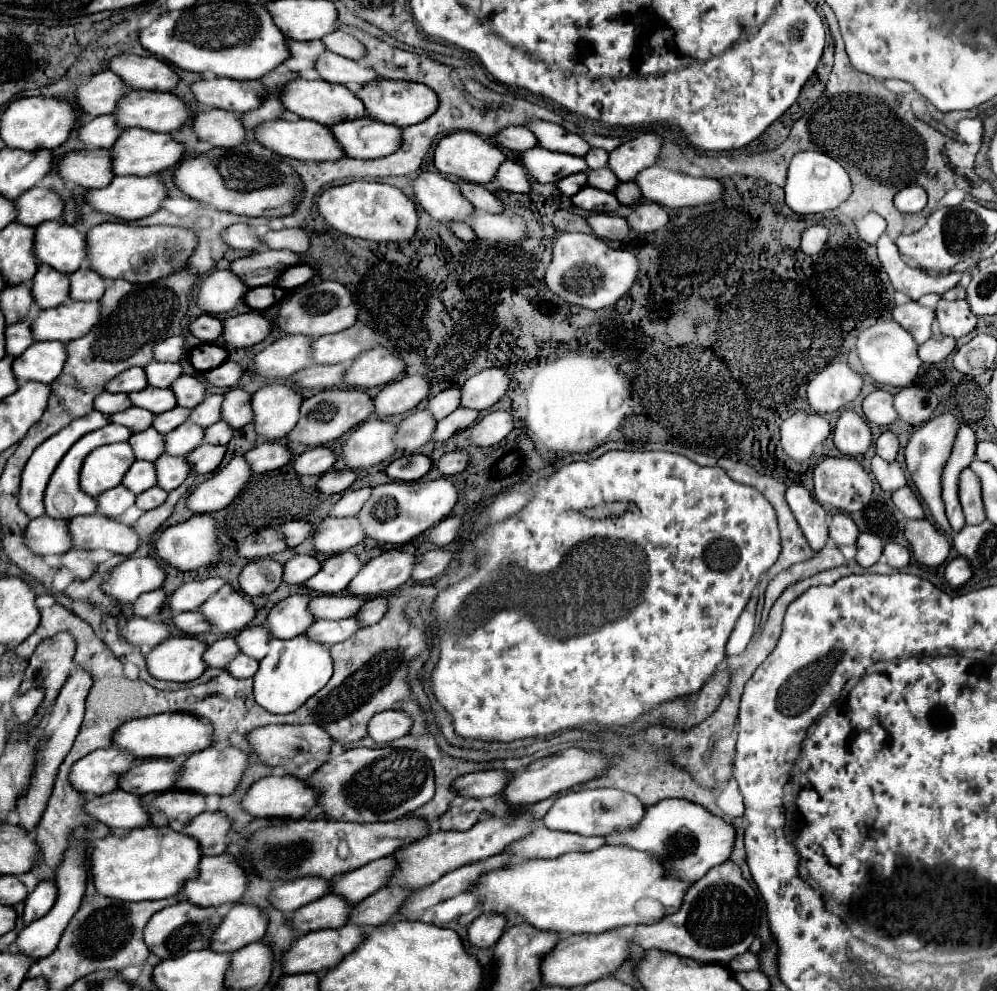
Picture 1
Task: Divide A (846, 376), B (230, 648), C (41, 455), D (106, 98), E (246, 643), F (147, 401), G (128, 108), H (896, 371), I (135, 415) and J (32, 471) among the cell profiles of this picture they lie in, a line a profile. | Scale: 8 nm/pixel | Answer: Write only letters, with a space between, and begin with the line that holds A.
A
B
C J
D
E
F
G
H
I

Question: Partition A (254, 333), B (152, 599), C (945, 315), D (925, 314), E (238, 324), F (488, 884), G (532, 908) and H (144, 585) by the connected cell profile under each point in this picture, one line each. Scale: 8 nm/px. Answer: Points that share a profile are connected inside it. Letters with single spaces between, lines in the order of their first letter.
A E
B
C
D
F G
H

